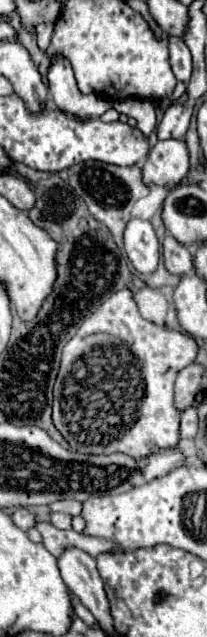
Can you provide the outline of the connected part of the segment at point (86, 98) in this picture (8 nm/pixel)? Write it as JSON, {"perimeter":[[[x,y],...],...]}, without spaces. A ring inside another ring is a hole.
{"perimeter":[[[58,59],[58,63],[50,65],[48,81],[50,81],[48,85],[50,95],[58,105],[58,109],[62,109],[68,115],[76,115],[76,119],[80,121],[100,117],[112,107],[112,101],[108,101],[106,97],[100,97],[96,93],[84,95],[78,89],[76,77],[66,59]]]}

